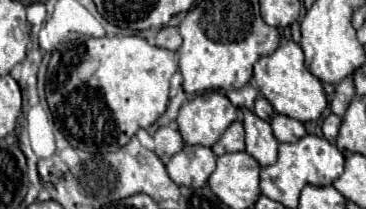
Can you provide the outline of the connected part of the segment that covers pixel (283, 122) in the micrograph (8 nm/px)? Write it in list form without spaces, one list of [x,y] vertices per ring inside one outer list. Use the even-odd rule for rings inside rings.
[[[275,115],[271,121],[271,129],[279,143],[295,143],[303,135],[307,135],[303,123],[297,119],[291,119],[287,115]]]

